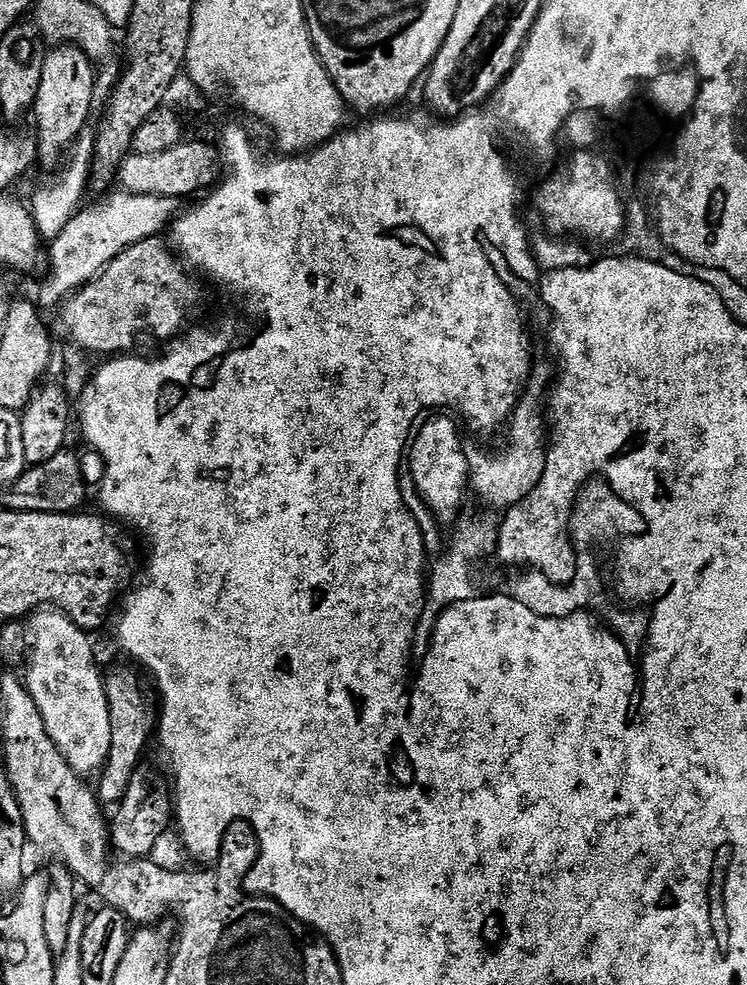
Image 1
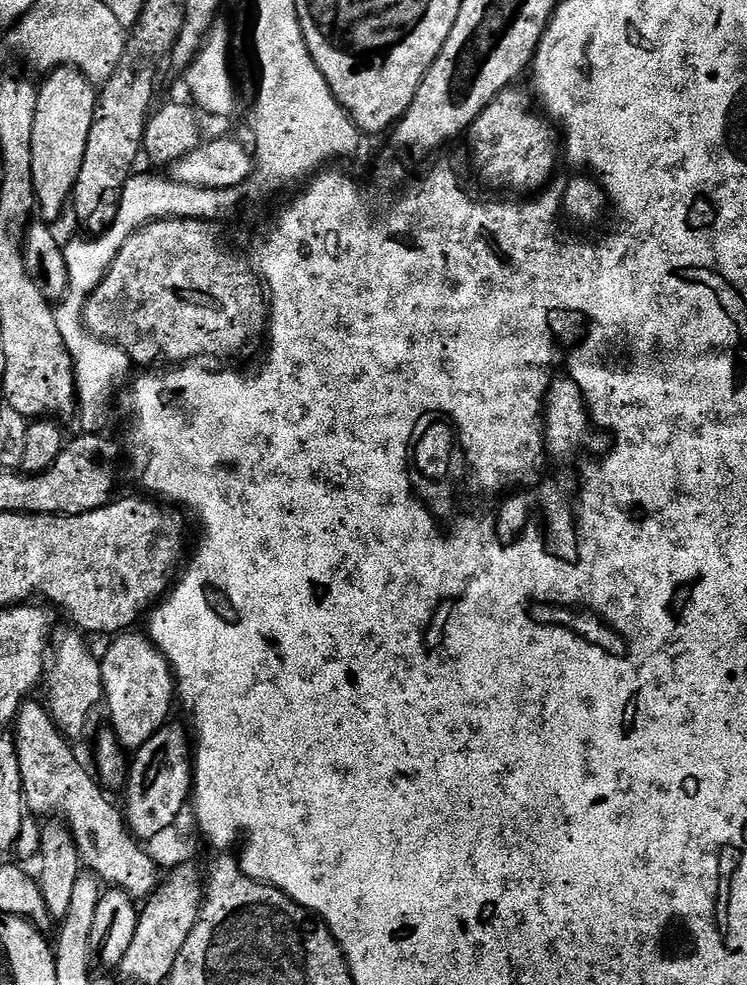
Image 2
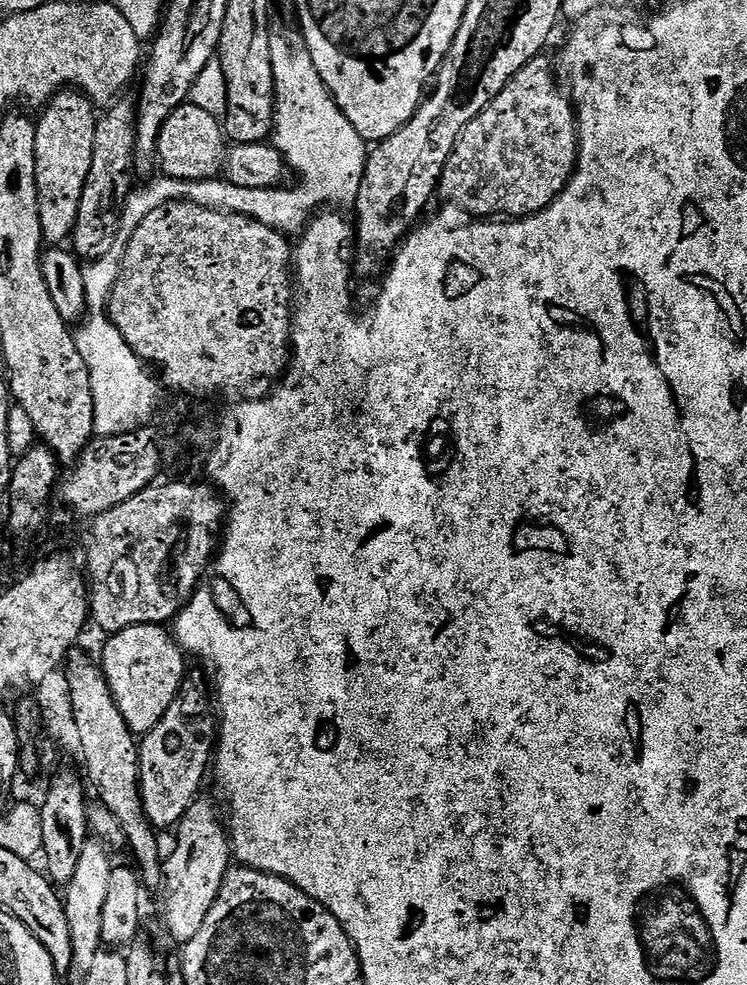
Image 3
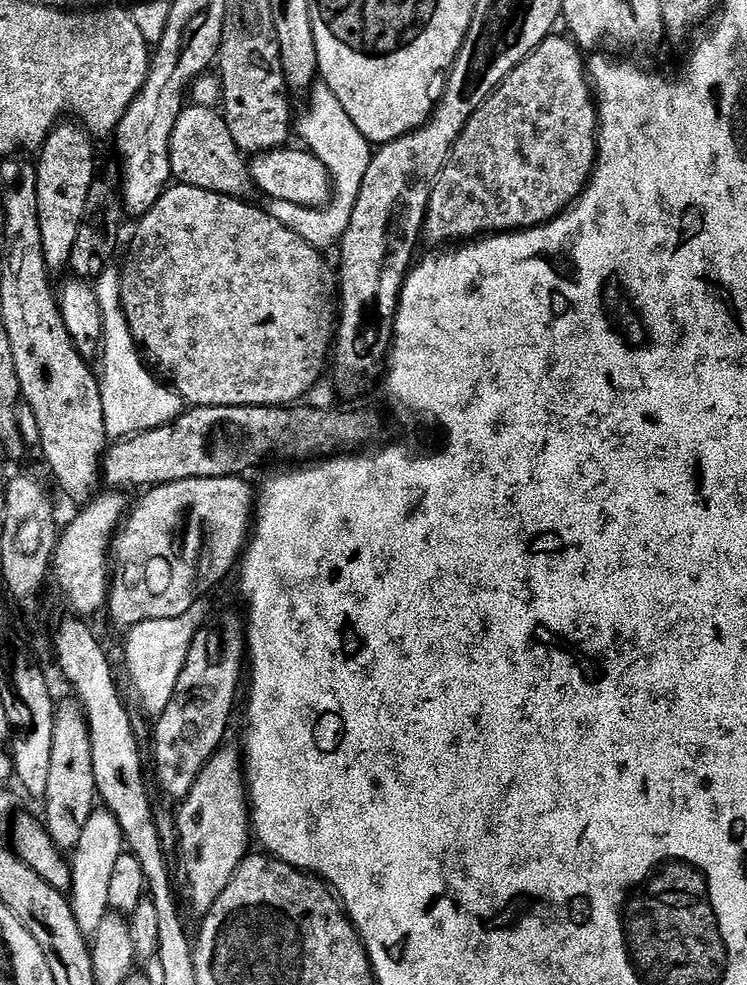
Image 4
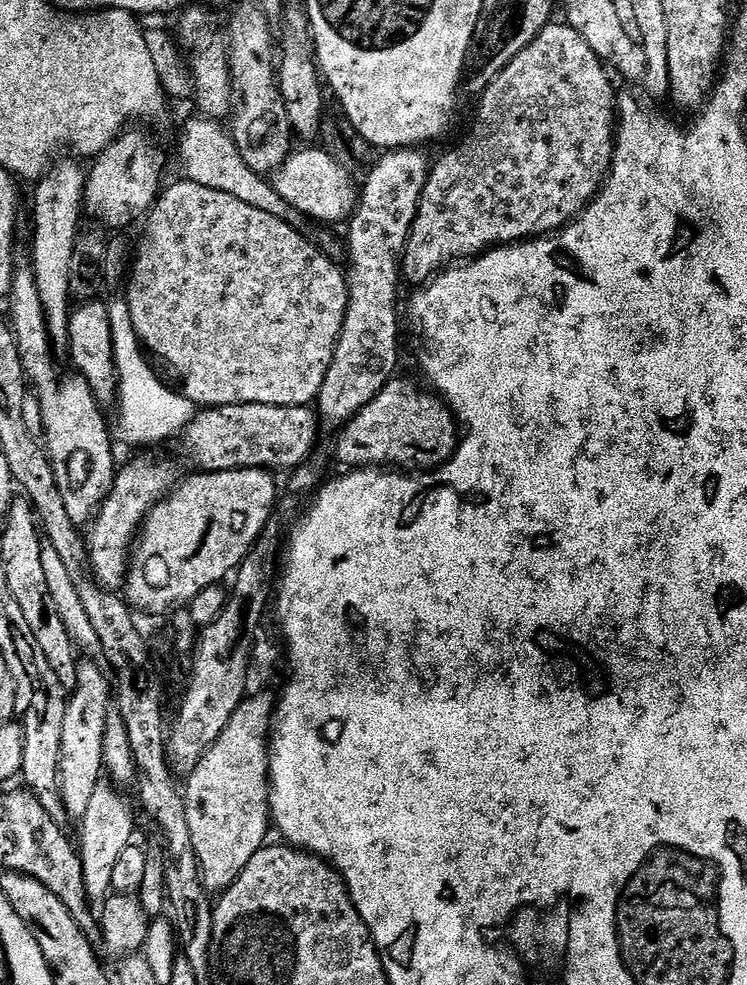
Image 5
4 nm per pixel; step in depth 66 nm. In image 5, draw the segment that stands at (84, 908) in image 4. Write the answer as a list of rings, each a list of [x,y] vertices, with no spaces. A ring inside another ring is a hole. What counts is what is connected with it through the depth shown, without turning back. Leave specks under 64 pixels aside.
[[[101,782],[94,790],[93,797],[90,798],[89,809],[80,821],[80,844],[78,840],[78,851],[82,862],[82,874],[84,875],[84,889],[89,901],[100,902],[112,892],[112,879],[114,878],[114,862],[118,862],[118,857],[126,846],[133,843],[132,836],[132,812],[128,809],[128,804],[116,792],[117,789],[106,782]]]

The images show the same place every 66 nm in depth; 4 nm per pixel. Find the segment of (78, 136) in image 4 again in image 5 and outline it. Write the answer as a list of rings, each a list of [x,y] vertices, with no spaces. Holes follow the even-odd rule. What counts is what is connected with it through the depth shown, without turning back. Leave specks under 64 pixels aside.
[[[68,158],[72,160],[60,160],[57,159],[53,163],[52,167],[40,177],[38,183],[35,185],[36,197],[32,200],[32,261],[30,261],[30,267],[34,274],[34,280],[38,282],[38,298],[42,300],[42,310],[44,311],[44,317],[46,318],[46,326],[48,327],[48,336],[52,339],[52,350],[57,357],[69,355],[68,351],[68,323],[72,317],[72,310],[74,307],[74,301],[70,294],[70,258],[74,258],[74,246],[76,245],[76,239],[79,238],[82,231],[82,225],[80,225],[80,216],[85,213],[84,211],[84,181],[86,179],[86,168],[83,168],[81,161],[76,158]]]

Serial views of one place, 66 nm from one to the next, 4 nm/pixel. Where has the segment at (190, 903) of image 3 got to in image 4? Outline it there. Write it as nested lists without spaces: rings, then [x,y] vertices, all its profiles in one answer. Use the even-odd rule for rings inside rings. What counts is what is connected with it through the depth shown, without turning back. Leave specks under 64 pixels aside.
[[[221,747],[210,758],[176,812],[176,829],[180,835],[178,861],[184,871],[188,900],[200,918],[207,916],[214,902],[222,898],[222,890],[230,886],[230,878],[234,878],[238,866],[249,855],[248,843],[251,845],[254,840],[246,768],[241,753],[228,747]]]

